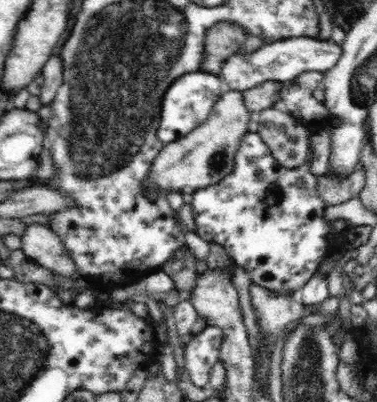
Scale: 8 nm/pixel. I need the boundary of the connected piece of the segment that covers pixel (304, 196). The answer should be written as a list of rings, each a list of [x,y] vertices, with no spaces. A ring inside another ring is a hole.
[[[247,132],[234,154],[234,169],[217,184],[192,192],[192,215],[197,225],[194,232],[207,243],[221,246],[237,267],[242,267],[250,275],[253,283],[269,291],[297,295],[325,262],[327,250],[331,246],[341,246],[345,252],[355,236],[352,231],[335,236],[332,232],[333,220],[324,218],[326,205],[317,196],[316,189],[318,176],[309,170],[312,157],[311,149],[305,164],[299,168],[285,168],[275,160],[257,133]]]

